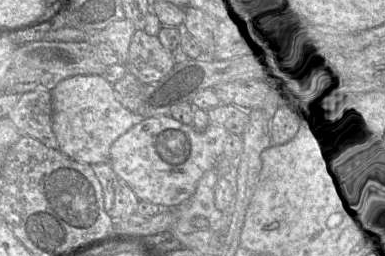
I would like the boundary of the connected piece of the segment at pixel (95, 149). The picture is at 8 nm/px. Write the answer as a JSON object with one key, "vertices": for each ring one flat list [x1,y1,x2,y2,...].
{"vertices":[[76,75,60,81,51,91,52,126,59,150,77,162,94,165,110,162,112,144,145,118,124,107,105,76]]}

